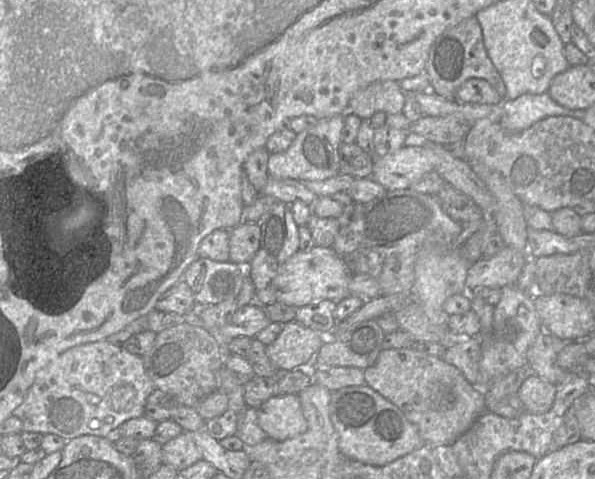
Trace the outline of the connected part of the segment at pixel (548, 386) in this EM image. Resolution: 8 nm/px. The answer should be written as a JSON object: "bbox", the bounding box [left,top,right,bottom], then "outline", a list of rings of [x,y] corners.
{"bbox":[517,374,557,415],"outline":[[[532,374],[524,380],[517,396],[524,406],[524,412],[538,415],[551,409],[557,390],[557,386]]]}

